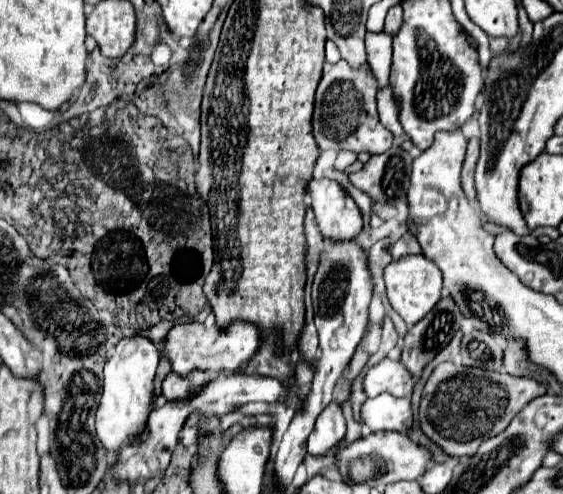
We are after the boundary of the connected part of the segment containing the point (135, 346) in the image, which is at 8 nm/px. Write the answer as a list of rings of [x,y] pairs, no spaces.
[[[145,335],[119,339],[115,353],[105,363],[103,395],[97,409],[97,435],[109,453],[117,453],[123,445],[133,443],[145,429],[147,417],[153,411],[153,379],[159,365],[159,349]]]

